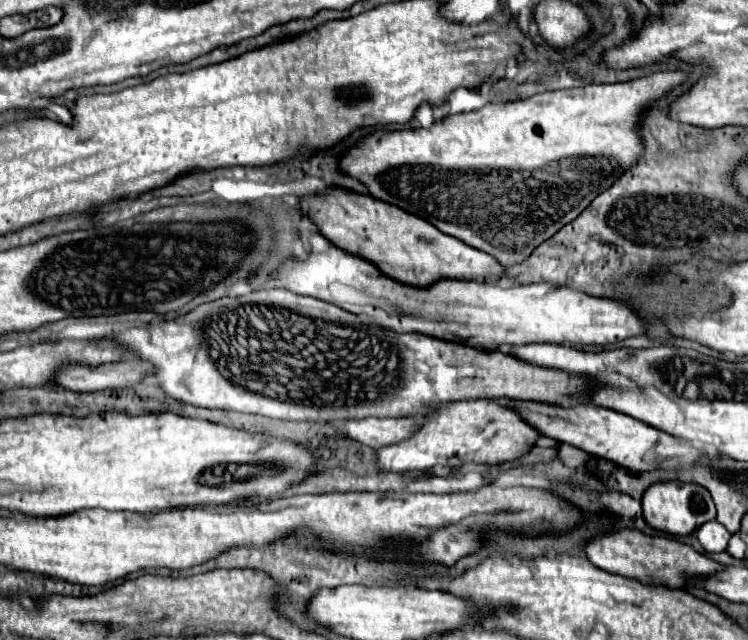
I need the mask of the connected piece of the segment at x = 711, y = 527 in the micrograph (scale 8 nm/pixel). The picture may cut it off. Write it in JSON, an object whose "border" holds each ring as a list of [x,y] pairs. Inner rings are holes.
{"border":[[[709,521],[697,529],[697,539],[707,553],[721,553],[727,549],[731,533],[719,521]]]}

